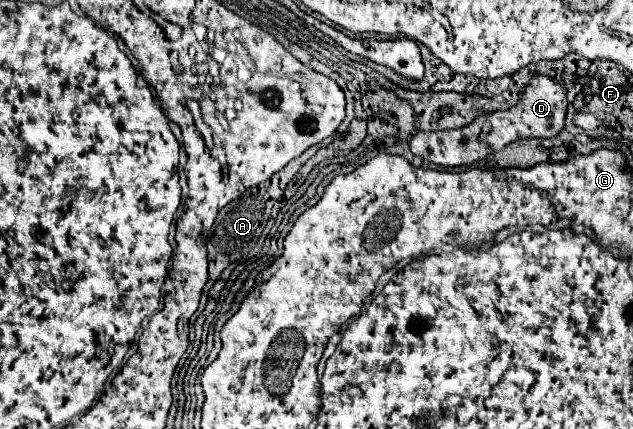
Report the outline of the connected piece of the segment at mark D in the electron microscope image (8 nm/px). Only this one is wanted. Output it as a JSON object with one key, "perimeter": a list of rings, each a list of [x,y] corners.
{"perimeter":[[[533,74],[531,82],[525,86],[519,102],[513,108],[477,116],[469,126],[445,130],[445,132],[417,132],[413,134],[409,148],[415,156],[423,160],[431,160],[439,166],[469,166],[477,160],[487,158],[489,154],[505,148],[507,144],[515,142],[517,138],[553,138],[565,126],[565,112],[567,112],[567,96],[565,86],[555,82],[547,74]]]}

